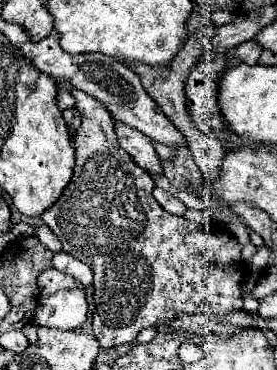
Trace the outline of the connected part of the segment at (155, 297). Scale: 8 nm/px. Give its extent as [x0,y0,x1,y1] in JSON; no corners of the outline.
[41,89,241,349]

